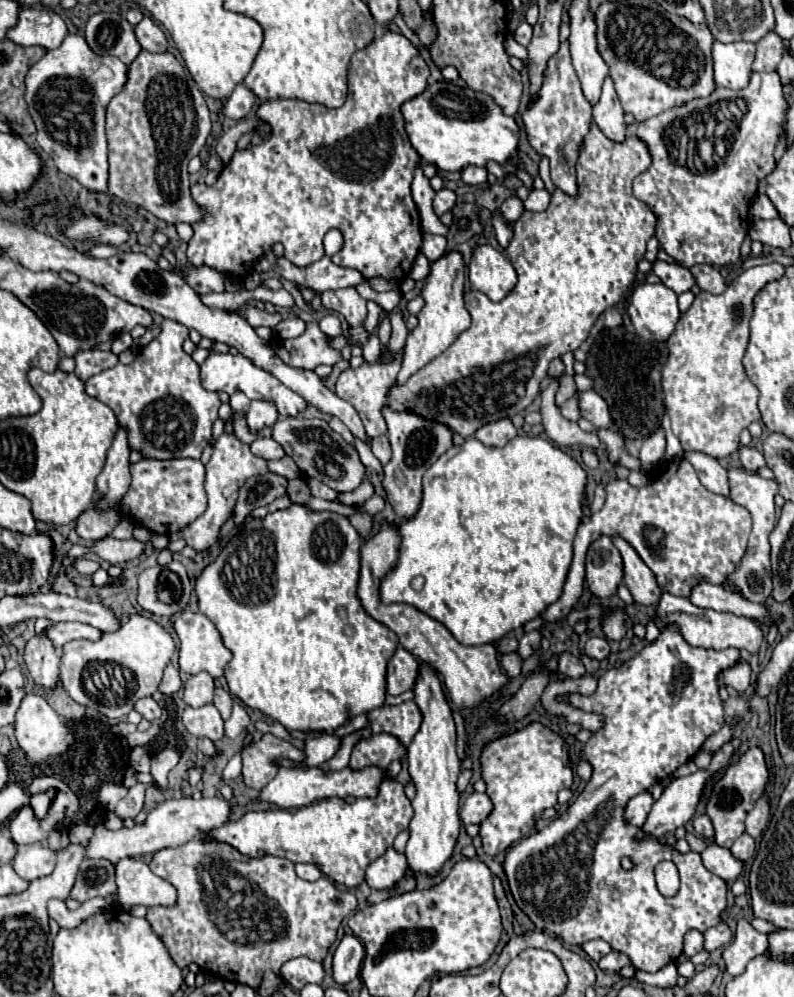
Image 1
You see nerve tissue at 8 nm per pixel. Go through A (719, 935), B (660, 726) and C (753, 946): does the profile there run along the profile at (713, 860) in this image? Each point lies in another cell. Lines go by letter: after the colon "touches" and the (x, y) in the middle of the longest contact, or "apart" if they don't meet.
A: apart
B: touches (712, 871)
C: apart

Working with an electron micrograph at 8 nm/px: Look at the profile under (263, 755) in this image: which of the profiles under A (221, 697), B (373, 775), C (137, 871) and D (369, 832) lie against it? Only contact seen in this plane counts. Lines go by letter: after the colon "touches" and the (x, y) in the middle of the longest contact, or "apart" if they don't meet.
A: apart
B: touches (270, 781)
C: apart
D: apart

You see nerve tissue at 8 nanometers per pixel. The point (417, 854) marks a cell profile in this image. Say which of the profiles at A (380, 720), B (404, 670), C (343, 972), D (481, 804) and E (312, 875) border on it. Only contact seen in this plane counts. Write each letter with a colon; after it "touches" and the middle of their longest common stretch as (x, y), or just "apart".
A: touches (420, 721)
B: touches (417, 675)
C: apart
D: touches (458, 812)
E: apart

